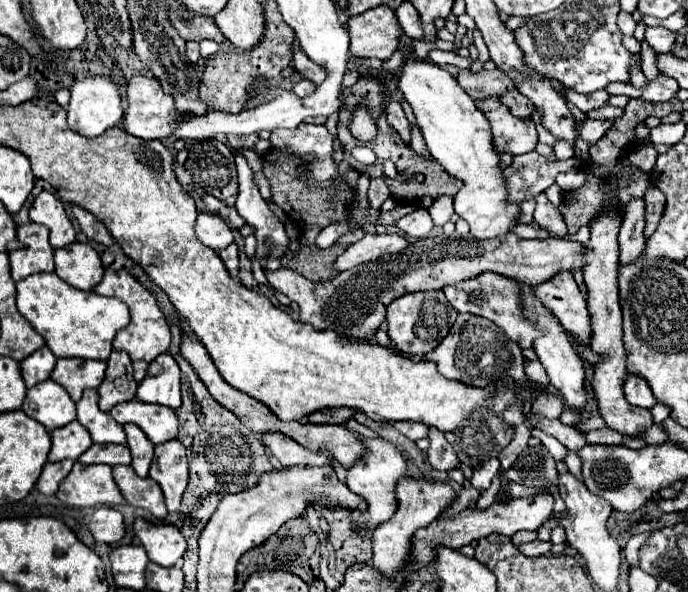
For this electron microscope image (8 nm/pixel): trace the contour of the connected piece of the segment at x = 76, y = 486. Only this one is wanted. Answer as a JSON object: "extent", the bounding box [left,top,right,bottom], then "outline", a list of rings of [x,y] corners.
{"extent":[56,463,124,507],"outline":[[[74,463],[70,475],[60,483],[56,497],[72,507],[120,505],[124,497],[112,479],[110,465],[82,465]]]}

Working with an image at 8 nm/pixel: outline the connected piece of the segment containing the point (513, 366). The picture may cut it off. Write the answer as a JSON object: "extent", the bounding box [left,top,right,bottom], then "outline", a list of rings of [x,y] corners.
{"extent":[420,313,528,387],"outline":[[[472,313],[458,315],[446,339],[420,359],[434,361],[438,365],[438,373],[442,373],[446,379],[456,379],[474,387],[492,385],[494,381],[500,381],[504,377],[512,377],[518,385],[528,379],[524,373],[524,357],[518,343],[510,341],[492,321],[486,321],[484,317],[476,317]]]}

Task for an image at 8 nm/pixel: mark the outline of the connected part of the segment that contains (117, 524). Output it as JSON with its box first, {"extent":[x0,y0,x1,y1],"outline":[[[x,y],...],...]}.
{"extent":[88,507,126,545],"outline":[[[112,507],[96,509],[88,529],[90,529],[90,533],[94,535],[96,541],[102,541],[102,543],[108,543],[108,545],[118,543],[126,533],[122,513],[112,509]]]}

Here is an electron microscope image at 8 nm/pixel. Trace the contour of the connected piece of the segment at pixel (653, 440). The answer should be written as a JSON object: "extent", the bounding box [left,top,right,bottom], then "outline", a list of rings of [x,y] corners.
{"extent":[638,425,668,445],"outline":[[[652,425],[646,433],[638,435],[638,439],[644,439],[646,445],[662,445],[668,441],[668,435],[662,431],[660,425]]]}

